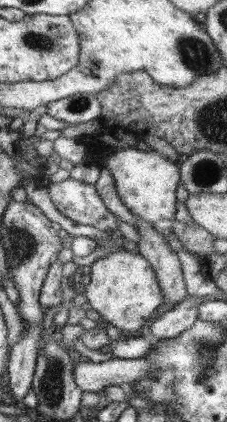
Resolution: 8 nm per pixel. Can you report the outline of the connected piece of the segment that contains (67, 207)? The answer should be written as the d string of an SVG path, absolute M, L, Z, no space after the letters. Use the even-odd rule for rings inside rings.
M69 178L58 183L49 182L45 187L57 210L73 222L105 232L119 231L118 217L108 209L95 185Z

